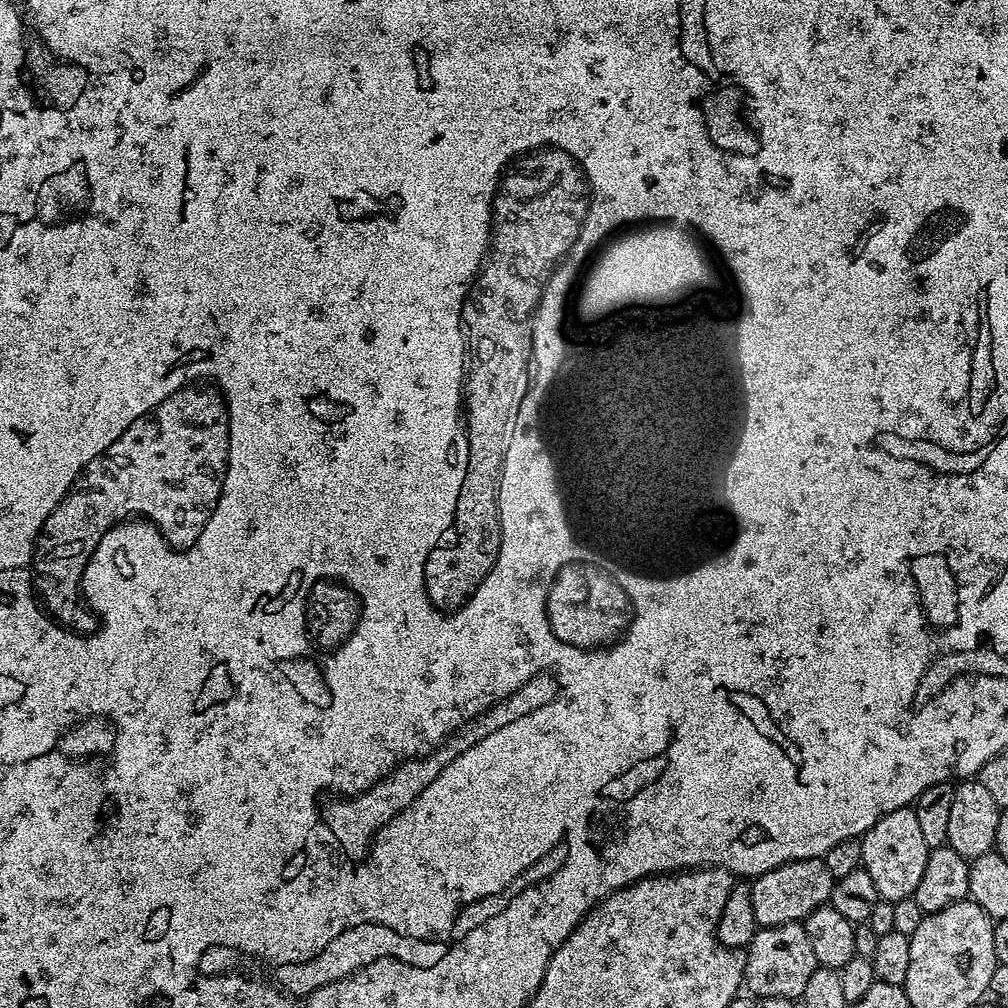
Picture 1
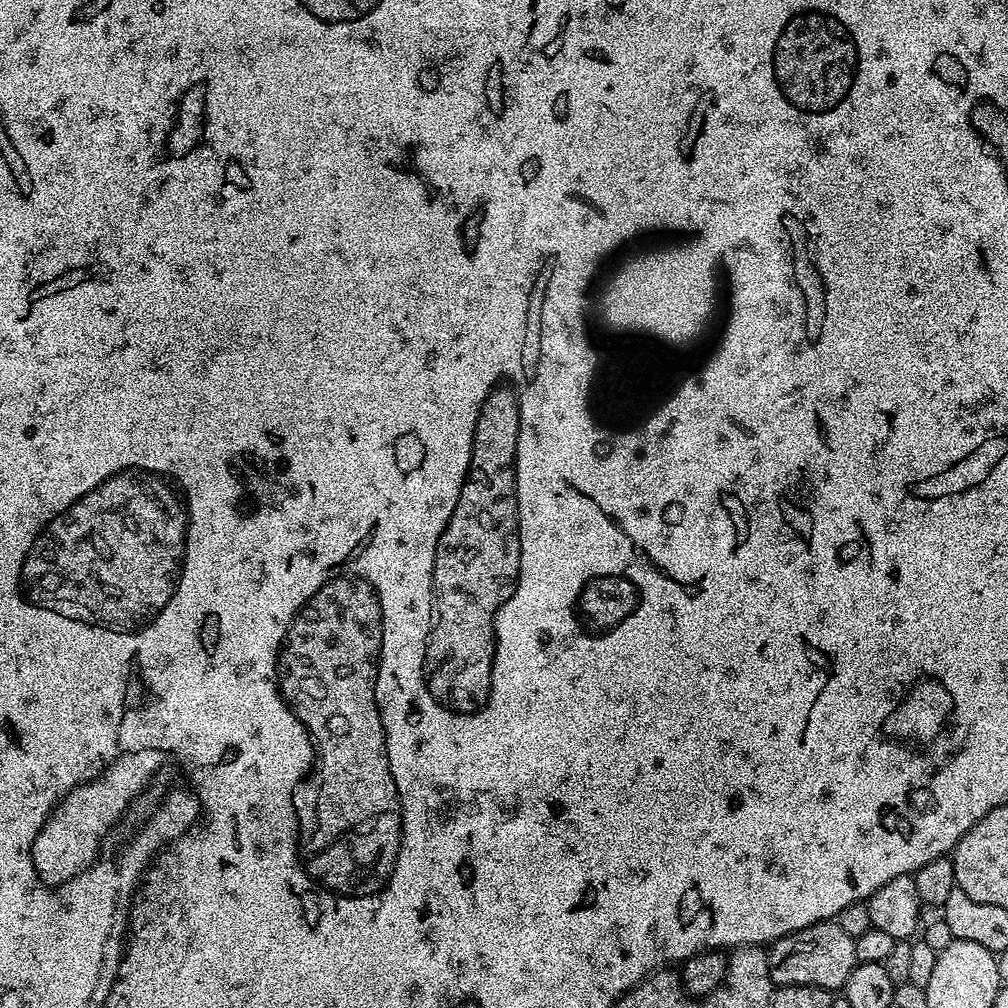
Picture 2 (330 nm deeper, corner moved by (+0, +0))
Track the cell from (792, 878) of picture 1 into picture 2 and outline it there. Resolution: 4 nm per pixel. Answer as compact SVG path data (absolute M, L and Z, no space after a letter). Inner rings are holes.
M823 920L781 940L774 940L767 954L770 978L776 986L818 986L840 990L858 963L854 937L846 934L835 920Z

